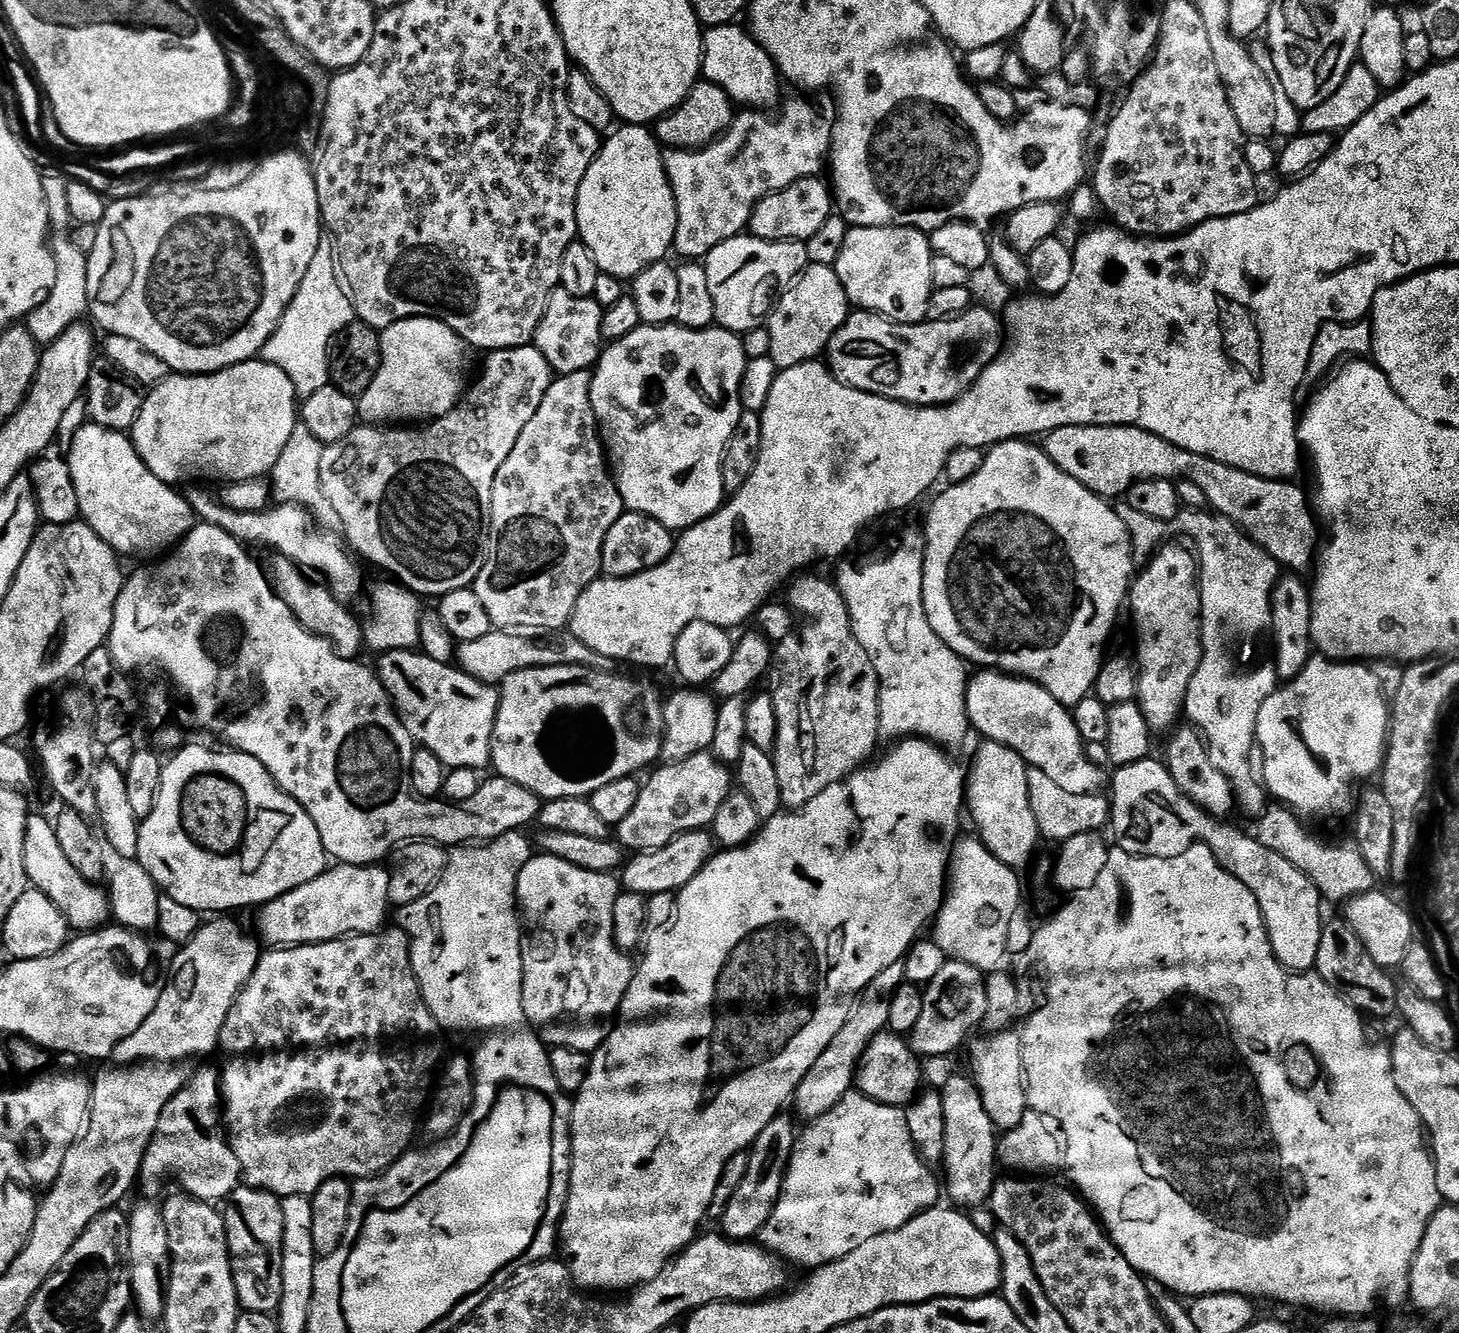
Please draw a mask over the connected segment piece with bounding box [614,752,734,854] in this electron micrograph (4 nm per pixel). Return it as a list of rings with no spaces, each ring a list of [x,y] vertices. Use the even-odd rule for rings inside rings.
[[[699,752],[685,760],[668,762],[663,765],[665,768],[657,767],[651,773],[652,777],[643,781],[640,797],[634,810],[627,818],[622,818],[622,822],[615,825],[614,836],[621,849],[635,854],[645,850],[661,848],[670,843],[674,838],[678,838],[681,832],[695,832],[704,830],[711,825],[712,820],[718,814],[718,810],[734,788],[734,776],[730,773],[729,765],[716,759],[715,755],[708,752]]]

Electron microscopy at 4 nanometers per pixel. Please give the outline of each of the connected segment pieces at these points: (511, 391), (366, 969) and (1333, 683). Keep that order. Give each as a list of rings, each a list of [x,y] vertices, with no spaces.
[[[529,346],[527,348],[497,348],[489,351],[485,356],[488,357],[484,360],[484,369],[481,370],[480,377],[478,377],[473,384],[471,381],[470,387],[465,391],[464,395],[461,396],[460,403],[456,405],[454,410],[450,410],[450,414],[446,414],[442,418],[425,423],[423,426],[357,426],[353,428],[350,434],[346,434],[346,438],[342,438],[338,442],[327,445],[322,454],[322,470],[320,471],[322,474],[322,494],[326,494],[326,498],[330,498],[330,506],[334,506],[339,527],[344,527],[345,533],[343,532],[343,535],[346,537],[351,551],[355,553],[357,557],[365,556],[370,563],[377,564],[380,568],[385,568],[385,570],[392,575],[389,577],[395,578],[399,583],[403,584],[404,587],[409,588],[411,592],[416,593],[416,595],[421,598],[427,598],[427,596],[443,598],[446,594],[457,592],[463,588],[471,589],[473,585],[475,585],[478,574],[482,570],[482,566],[488,557],[488,519],[492,517],[492,491],[494,490],[494,478],[498,474],[502,462],[506,462],[506,458],[510,458],[510,450],[514,450],[514,442],[518,442],[518,434],[522,434],[522,430],[526,430],[526,422],[530,422],[530,418],[534,418],[534,414],[538,414],[538,406],[542,406],[542,398],[546,398],[546,390],[550,390],[550,386],[554,379],[554,373],[550,366],[550,362],[546,362],[546,358],[534,346]]]
[[[388,926],[379,932],[367,932],[365,936],[344,936],[340,940],[321,944],[298,944],[290,948],[265,951],[254,974],[250,974],[246,986],[240,991],[235,1006],[226,1018],[226,1026],[222,1026],[218,1052],[219,1055],[224,1055],[224,1068],[220,1072],[220,1095],[224,1107],[222,1119],[226,1125],[228,1143],[238,1158],[242,1180],[247,1187],[265,1188],[281,1198],[290,1195],[311,1198],[318,1186],[339,1176],[379,1176],[413,1147],[412,1135],[416,1132],[416,1119],[419,1116],[421,1119],[422,1109],[429,1103],[430,1093],[442,1064],[440,1055],[444,1052],[444,1044],[440,1041],[440,1023],[420,995],[420,983],[412,969],[412,946],[408,942],[408,934],[403,927],[395,927]]]
[[[1313,658],[1309,660],[1308,664],[1299,672],[1296,677],[1290,681],[1281,683],[1274,694],[1270,694],[1270,698],[1266,698],[1266,702],[1262,702],[1262,710],[1259,711],[1258,714],[1258,722],[1256,723],[1256,743],[1258,745],[1258,756],[1260,752],[1260,756],[1264,759],[1264,776],[1262,772],[1262,783],[1271,799],[1273,801],[1279,802],[1281,805],[1284,805],[1285,808],[1291,809],[1292,812],[1296,814],[1296,816],[1300,818],[1307,818],[1306,816],[1313,816],[1316,820],[1328,820],[1331,816],[1340,816],[1343,814],[1344,811],[1349,811],[1350,805],[1353,803],[1354,800],[1354,792],[1352,796],[1352,787],[1355,786],[1359,780],[1368,780],[1371,778],[1372,775],[1379,773],[1384,766],[1384,754],[1388,746],[1388,738],[1390,735],[1390,704],[1389,701],[1386,699],[1384,701],[1384,692],[1380,689],[1380,680],[1378,677],[1375,676],[1374,673],[1371,672],[1371,667],[1365,666],[1363,663],[1360,662],[1341,662],[1338,660],[1330,660],[1327,658]]]

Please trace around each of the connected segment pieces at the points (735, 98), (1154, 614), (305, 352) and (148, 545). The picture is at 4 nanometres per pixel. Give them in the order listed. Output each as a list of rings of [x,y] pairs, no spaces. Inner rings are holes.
[[[733,22],[704,32],[703,79],[726,90],[733,105],[743,106],[748,110],[775,109],[782,100],[782,77],[776,71],[776,63],[770,58],[770,54],[762,50],[762,46],[753,38],[747,27],[739,28],[740,26],[739,23]]]
[[[1168,542],[1153,556],[1156,557],[1149,562],[1148,569],[1144,573],[1141,571],[1133,579],[1130,589],[1130,608],[1132,604],[1132,616],[1136,619],[1135,659],[1138,661],[1140,681],[1138,703],[1146,714],[1146,722],[1152,727],[1153,733],[1160,734],[1175,729],[1178,724],[1176,719],[1185,711],[1184,700],[1188,697],[1190,682],[1196,677],[1196,672],[1200,668],[1200,660],[1204,656],[1204,644],[1200,641],[1200,577],[1198,560],[1193,549]]]
[[[328,238],[321,239],[318,250],[314,250],[314,258],[310,261],[310,266],[306,270],[306,278],[302,278],[302,286],[294,294],[290,306],[280,319],[280,325],[274,330],[274,334],[266,342],[262,359],[267,364],[278,366],[286,378],[296,387],[297,397],[303,398],[316,391],[329,387],[330,377],[328,374],[328,361],[330,359],[330,349],[339,332],[349,328],[356,320],[356,305],[352,302],[352,297],[346,291],[342,283],[342,277],[338,271],[338,257],[333,241]]]
[[[87,422],[74,434],[66,459],[74,478],[74,490],[78,490],[78,506],[83,523],[90,525],[121,557],[152,556],[160,551],[163,553],[179,544],[197,523],[198,517],[188,505],[187,499],[183,495],[179,496],[176,493],[179,491],[173,485],[162,482],[148,469],[131,439],[123,432]]]

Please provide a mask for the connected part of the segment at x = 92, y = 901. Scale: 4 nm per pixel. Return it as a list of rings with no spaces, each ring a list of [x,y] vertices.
[[[36,814],[29,815],[26,826],[26,874],[29,885],[44,894],[58,908],[67,920],[69,929],[85,933],[99,930],[109,923],[107,891],[99,883],[82,878],[82,874],[74,870],[62,846],[58,846],[53,821]]]

